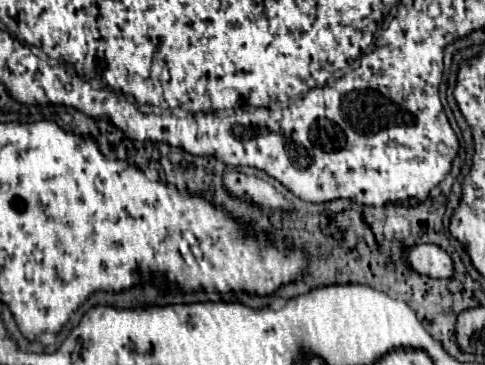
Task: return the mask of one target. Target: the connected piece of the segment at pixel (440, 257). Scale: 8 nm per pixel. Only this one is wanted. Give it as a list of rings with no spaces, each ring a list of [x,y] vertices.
[[[436,244],[414,246],[412,250],[408,250],[406,260],[416,272],[426,274],[430,278],[452,278],[454,276],[454,262],[450,254]]]

